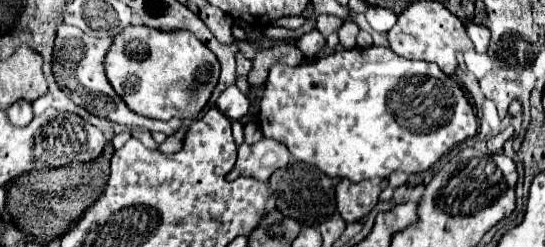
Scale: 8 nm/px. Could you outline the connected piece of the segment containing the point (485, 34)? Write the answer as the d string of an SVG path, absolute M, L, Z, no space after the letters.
M468 23L466 25L466 33L474 43L474 49L478 53L484 53L488 49L488 41L490 41L490 31L484 25L476 25L476 23Z

